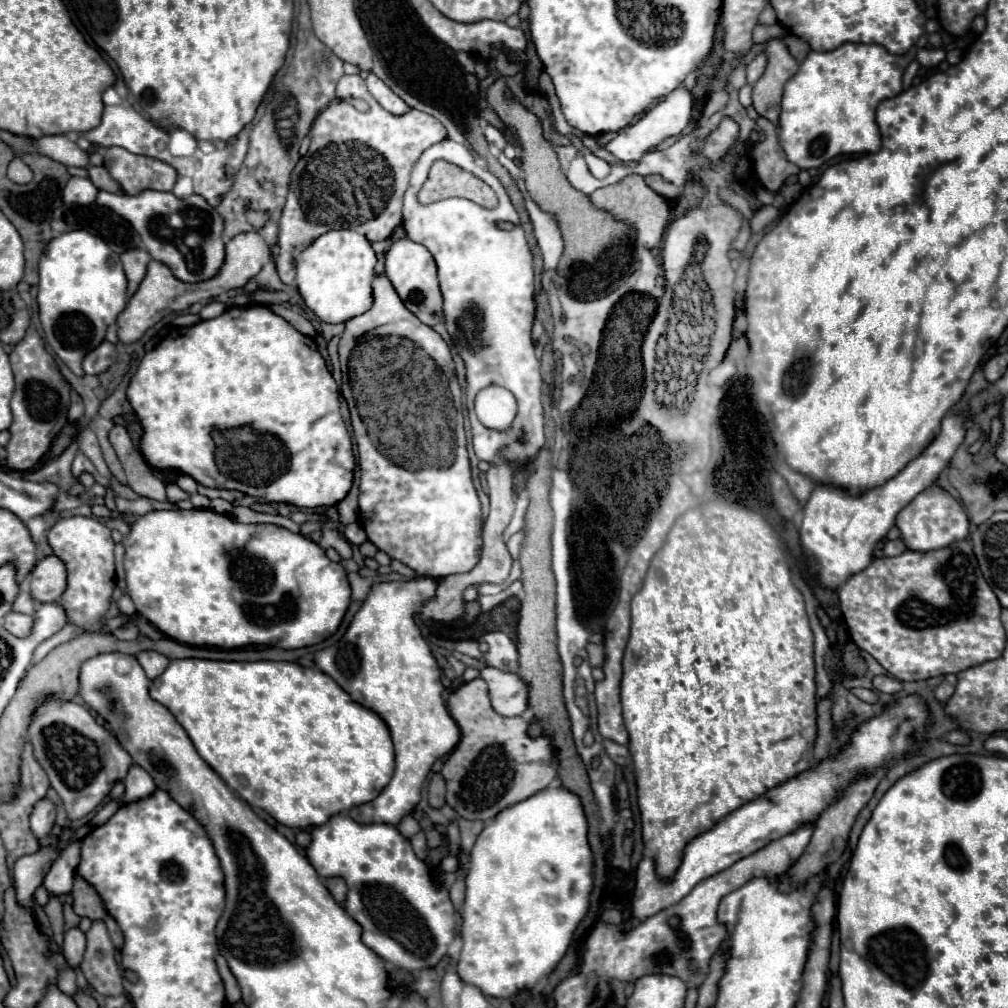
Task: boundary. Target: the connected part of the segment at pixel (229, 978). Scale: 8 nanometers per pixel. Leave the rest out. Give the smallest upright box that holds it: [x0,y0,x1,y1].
[215,955,241,1003]

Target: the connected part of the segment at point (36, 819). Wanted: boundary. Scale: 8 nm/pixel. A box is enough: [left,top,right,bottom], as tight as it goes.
[31,799,55,839]

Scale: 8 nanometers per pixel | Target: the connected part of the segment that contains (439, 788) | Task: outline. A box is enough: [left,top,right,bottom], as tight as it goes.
[429,773,445,809]

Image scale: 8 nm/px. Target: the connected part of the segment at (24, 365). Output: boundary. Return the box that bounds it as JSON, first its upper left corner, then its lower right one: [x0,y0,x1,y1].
[5,329,69,471]

